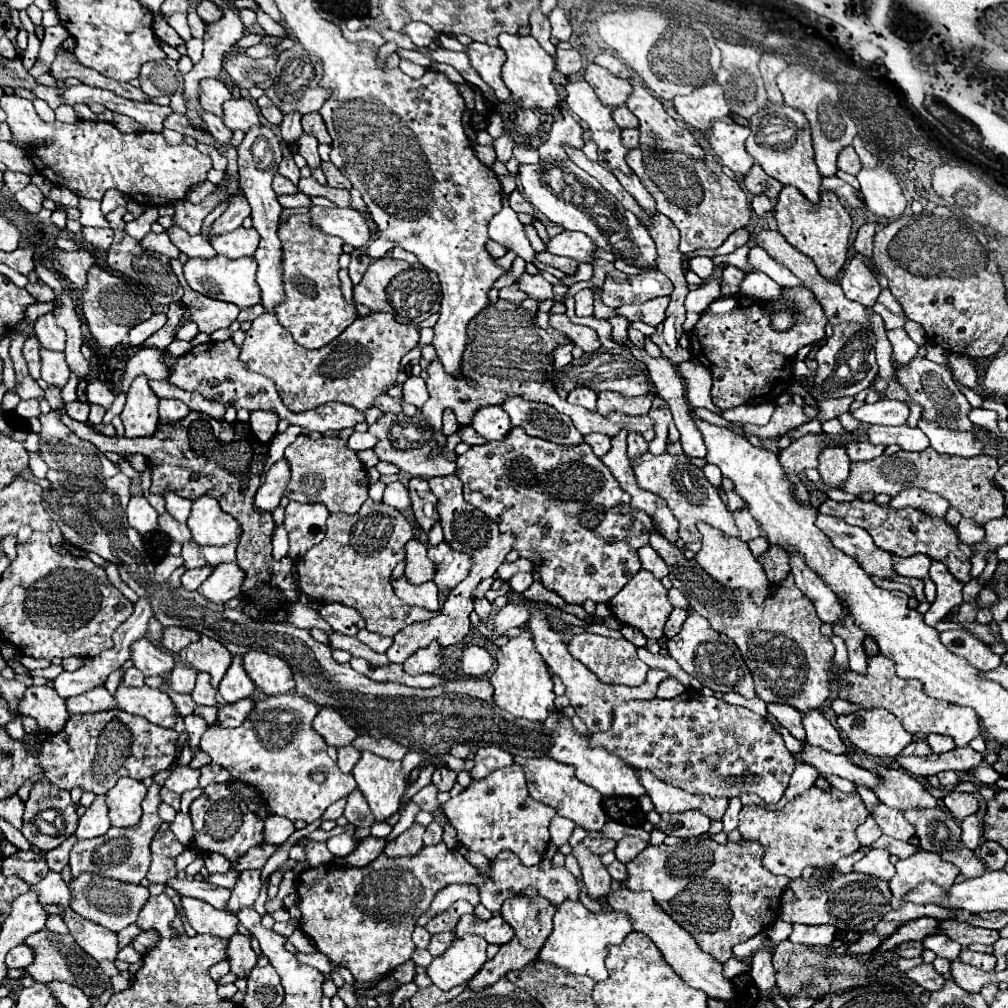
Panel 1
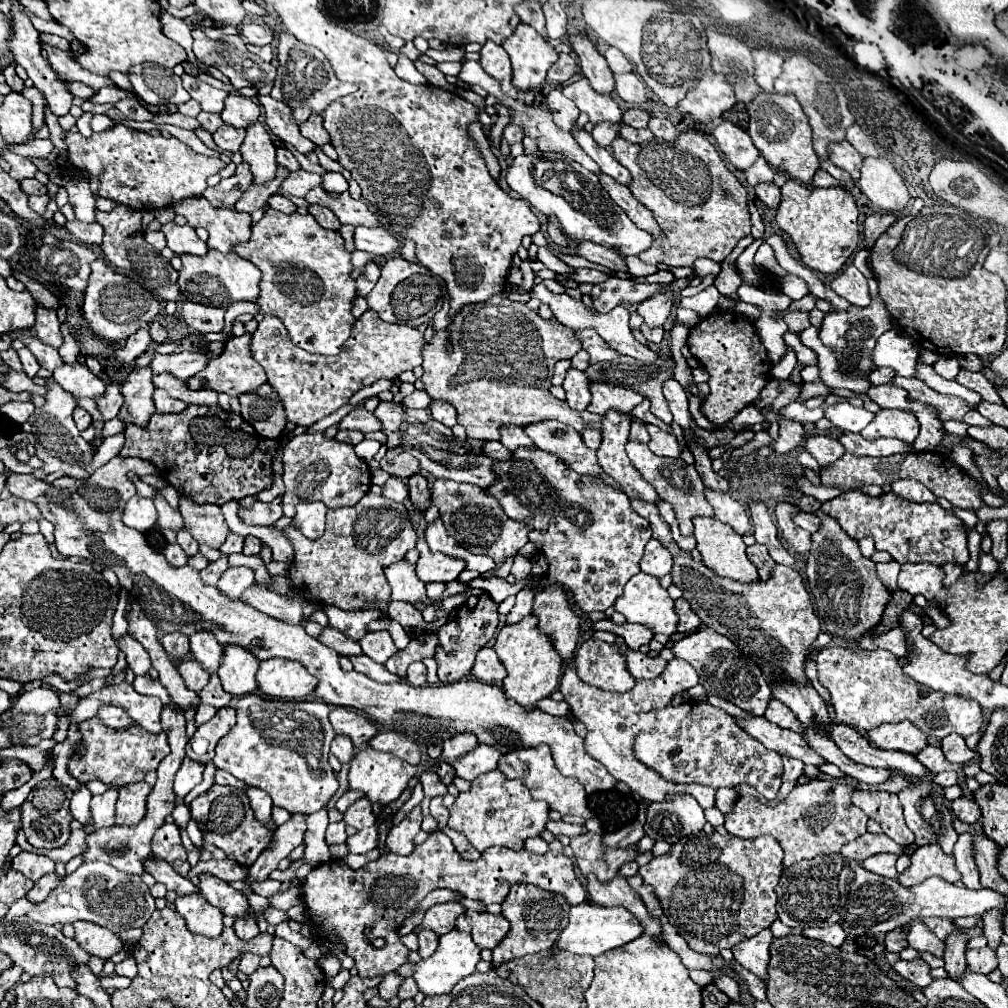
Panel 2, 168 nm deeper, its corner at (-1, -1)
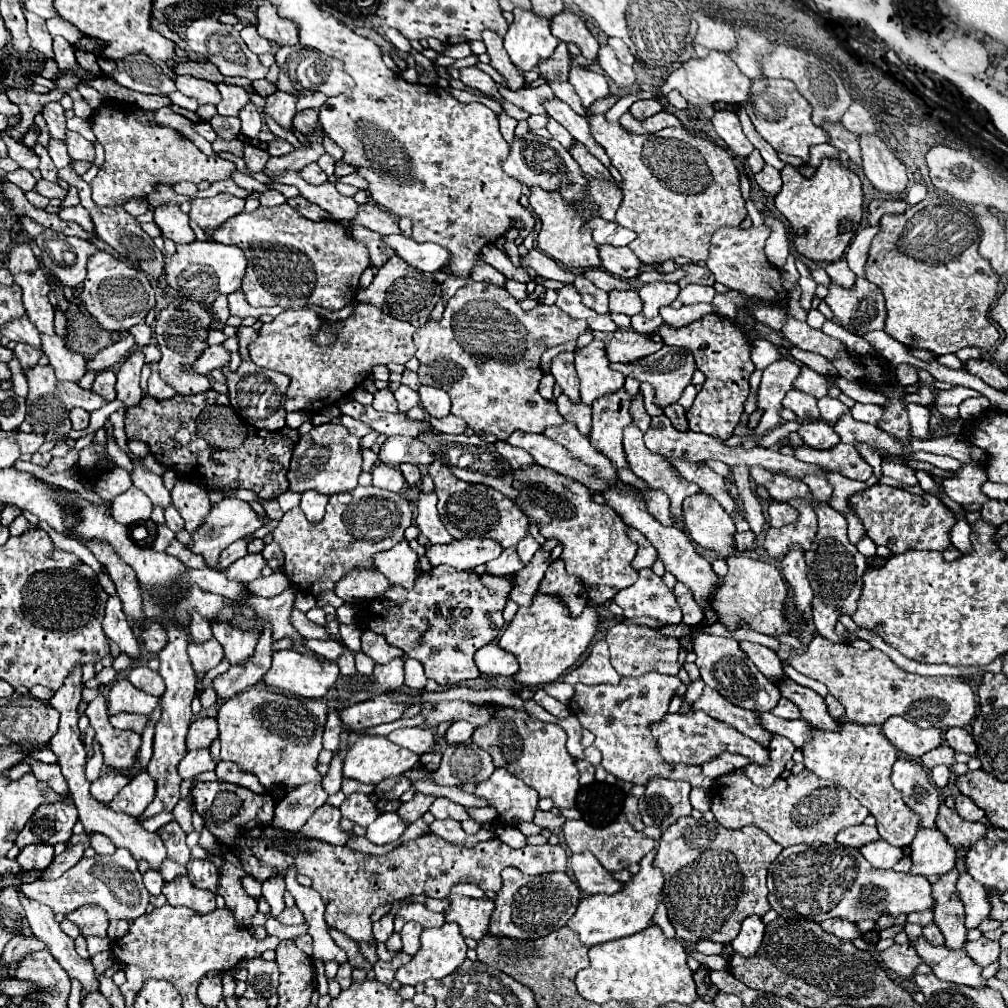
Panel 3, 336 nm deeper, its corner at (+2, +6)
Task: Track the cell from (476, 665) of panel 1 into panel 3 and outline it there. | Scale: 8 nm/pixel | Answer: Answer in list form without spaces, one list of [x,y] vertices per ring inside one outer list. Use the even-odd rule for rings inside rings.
[[[496,640],[482,646],[474,654],[474,662],[484,676],[514,676],[518,672],[518,662],[510,652],[504,652]]]

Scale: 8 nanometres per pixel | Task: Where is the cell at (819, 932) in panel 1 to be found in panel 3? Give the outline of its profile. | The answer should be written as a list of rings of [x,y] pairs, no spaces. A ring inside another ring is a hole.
[[[824,920],[824,922],[820,922],[820,926],[828,934],[838,936],[840,940],[854,940],[858,936],[856,926],[852,922],[846,922],[846,920]]]

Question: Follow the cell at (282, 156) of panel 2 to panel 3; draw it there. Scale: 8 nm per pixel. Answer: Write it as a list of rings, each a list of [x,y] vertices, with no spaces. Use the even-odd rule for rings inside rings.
[[[274,140],[268,144],[268,154],[270,156],[284,156],[284,154],[290,154],[294,148],[292,144],[288,144],[286,140]]]

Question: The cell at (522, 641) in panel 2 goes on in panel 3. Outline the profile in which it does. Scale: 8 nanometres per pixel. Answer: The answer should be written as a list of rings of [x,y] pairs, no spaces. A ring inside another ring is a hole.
[[[536,594],[530,606],[518,608],[512,622],[498,638],[498,646],[518,658],[520,670],[518,674],[514,674],[514,680],[518,684],[528,688],[544,686],[558,680],[564,670],[568,670],[580,658],[580,654],[594,638],[596,622],[598,614],[590,606],[586,606],[586,610],[578,618],[568,618],[562,602],[558,602],[554,596]]]

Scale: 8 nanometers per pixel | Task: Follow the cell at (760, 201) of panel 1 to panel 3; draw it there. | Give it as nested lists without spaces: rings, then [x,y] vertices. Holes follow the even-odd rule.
[[[764,166],[756,176],[756,184],[766,192],[766,194],[778,194],[782,188],[782,180],[780,180],[780,172],[772,166]]]

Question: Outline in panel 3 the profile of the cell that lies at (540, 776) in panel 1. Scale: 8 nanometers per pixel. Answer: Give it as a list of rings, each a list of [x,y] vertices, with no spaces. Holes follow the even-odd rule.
[[[498,708],[494,722],[488,726],[476,728],[472,734],[472,742],[486,750],[496,768],[506,768],[524,784],[534,788],[540,798],[552,798],[558,808],[574,808],[578,794],[578,770],[574,766],[574,758],[566,749],[567,735],[558,724],[546,724],[524,710],[514,708]]]

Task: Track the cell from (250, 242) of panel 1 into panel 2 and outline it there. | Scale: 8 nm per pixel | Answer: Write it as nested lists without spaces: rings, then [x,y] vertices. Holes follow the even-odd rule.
[[[189,197],[185,201],[179,201],[173,205],[173,211],[177,215],[183,215],[187,219],[187,225],[191,227],[205,227],[209,231],[209,241],[207,247],[209,249],[217,249],[221,253],[229,253],[233,249],[235,243],[247,241],[251,237],[251,215],[249,213],[237,213],[233,207],[219,207],[213,209],[213,205],[203,199],[203,197]]]

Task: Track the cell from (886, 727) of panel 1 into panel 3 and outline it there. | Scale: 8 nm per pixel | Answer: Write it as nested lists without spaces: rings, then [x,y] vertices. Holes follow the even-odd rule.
[[[888,718],[882,724],[884,736],[906,756],[920,758],[924,752],[938,748],[942,744],[942,732],[936,728],[918,728],[916,724],[904,718]]]

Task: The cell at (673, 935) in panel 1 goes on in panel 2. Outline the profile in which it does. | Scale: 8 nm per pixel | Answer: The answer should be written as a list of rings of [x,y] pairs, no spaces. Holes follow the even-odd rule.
[[[589,873],[585,879],[587,879],[587,893],[589,893],[591,901],[595,901],[597,905],[603,905],[603,907],[619,905],[619,907],[629,909],[641,921],[647,935],[661,939],[661,923],[647,913],[641,897],[629,887],[629,883],[623,875],[617,875],[607,883],[601,883],[593,873]]]

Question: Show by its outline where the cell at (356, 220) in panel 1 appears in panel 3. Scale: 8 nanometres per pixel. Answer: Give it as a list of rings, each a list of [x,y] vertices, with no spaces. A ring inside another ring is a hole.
[[[390,234],[382,236],[382,242],[390,246],[400,258],[404,258],[410,266],[424,270],[424,272],[440,272],[446,262],[450,260],[450,252],[438,244],[418,244],[412,238],[406,238],[402,234]]]

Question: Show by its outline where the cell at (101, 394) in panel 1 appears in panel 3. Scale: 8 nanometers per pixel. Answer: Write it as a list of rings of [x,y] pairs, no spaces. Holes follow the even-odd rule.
[[[42,334],[42,352],[48,356],[50,366],[56,370],[58,380],[78,382],[86,374],[86,358],[66,348],[64,338]]]

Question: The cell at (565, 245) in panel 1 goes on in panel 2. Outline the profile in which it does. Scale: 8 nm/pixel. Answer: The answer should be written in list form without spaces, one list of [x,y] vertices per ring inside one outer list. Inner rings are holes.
[[[581,241],[577,245],[577,255],[593,261],[593,263],[599,263],[611,271],[623,271],[627,273],[627,265],[625,265],[625,259],[623,255],[619,255],[617,251],[609,249],[609,247],[603,247],[603,245],[597,245],[597,243],[591,243],[591,241]]]

